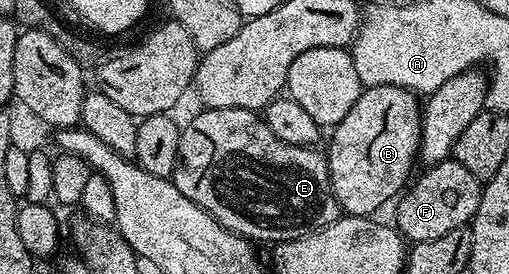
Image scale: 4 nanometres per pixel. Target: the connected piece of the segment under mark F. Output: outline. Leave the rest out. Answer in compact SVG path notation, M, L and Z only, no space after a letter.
M454 159L439 161L426 168L406 186L405 192L394 206L393 224L408 242L432 241L449 235L449 231L462 229L475 218L481 203L483 185L466 167L461 167Z

